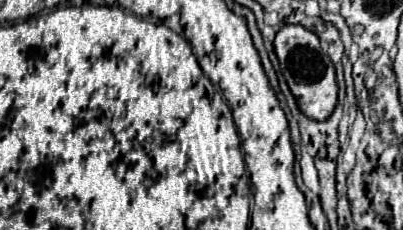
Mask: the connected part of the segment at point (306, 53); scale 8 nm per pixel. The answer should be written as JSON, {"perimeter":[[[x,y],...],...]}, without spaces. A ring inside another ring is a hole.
{"perimeter":[[[285,25],[275,37],[275,53],[279,57],[283,77],[291,93],[295,95],[299,109],[315,121],[325,121],[327,117],[331,117],[337,105],[339,87],[335,81],[335,67],[331,65],[327,53],[323,53],[319,37],[301,25]]]}

